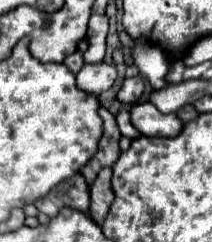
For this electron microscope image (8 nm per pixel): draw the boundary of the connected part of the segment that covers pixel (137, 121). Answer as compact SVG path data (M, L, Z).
M152 103L134 105L130 115L132 125L146 137L176 137L184 127L176 113L164 115Z

